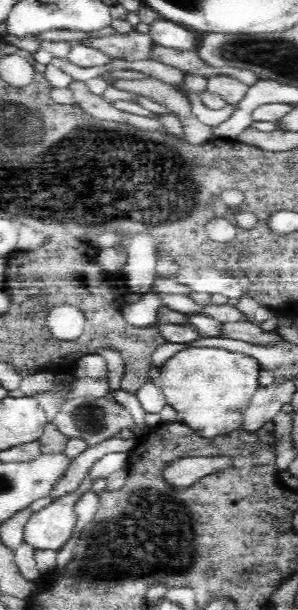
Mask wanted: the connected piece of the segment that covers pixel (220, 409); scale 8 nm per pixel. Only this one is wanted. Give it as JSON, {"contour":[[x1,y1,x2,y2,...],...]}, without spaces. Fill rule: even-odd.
{"contour":[[219,347,185,348,159,368,160,376,155,380,164,391,167,404,178,411,179,421,209,438,231,434,242,427,250,399,260,386,262,370,256,357]]}

